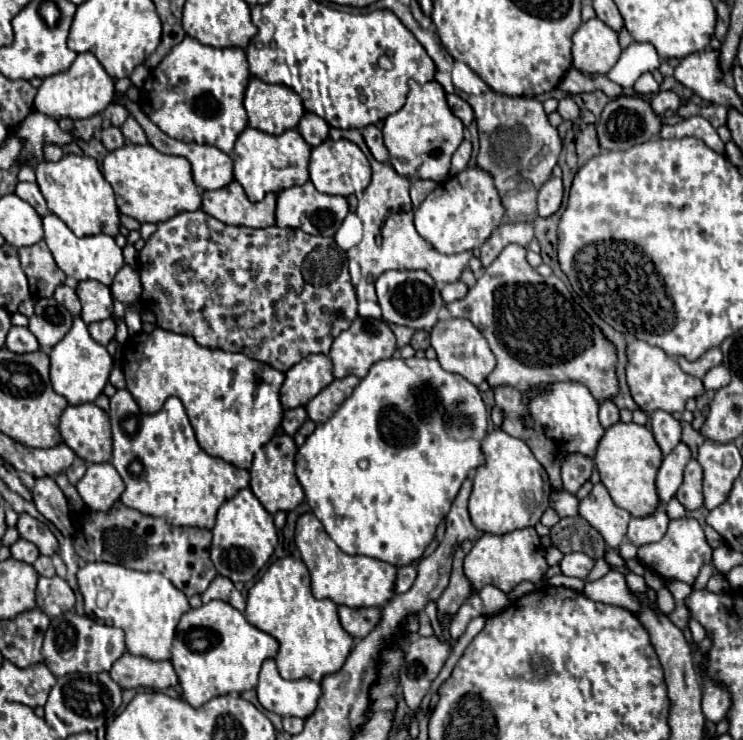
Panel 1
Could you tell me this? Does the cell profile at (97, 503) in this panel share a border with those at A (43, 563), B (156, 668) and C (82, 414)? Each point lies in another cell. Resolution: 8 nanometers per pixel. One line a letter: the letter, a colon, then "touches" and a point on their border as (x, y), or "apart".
A: apart
B: apart
C: touches (98, 462)

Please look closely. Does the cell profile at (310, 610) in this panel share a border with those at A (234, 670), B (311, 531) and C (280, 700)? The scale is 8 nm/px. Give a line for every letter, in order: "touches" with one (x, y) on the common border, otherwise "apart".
A: touches (263, 631)
B: touches (310, 583)
C: touches (292, 679)

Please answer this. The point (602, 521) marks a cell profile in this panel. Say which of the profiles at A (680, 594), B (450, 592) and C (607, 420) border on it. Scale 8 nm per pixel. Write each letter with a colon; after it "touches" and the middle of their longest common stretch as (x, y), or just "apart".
A: apart
B: apart
C: apart

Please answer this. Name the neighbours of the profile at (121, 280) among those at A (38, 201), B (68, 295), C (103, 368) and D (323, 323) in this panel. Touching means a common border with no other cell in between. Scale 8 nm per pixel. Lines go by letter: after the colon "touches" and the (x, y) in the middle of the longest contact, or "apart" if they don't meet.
A: apart
B: apart
C: apart
D: touches (140, 283)

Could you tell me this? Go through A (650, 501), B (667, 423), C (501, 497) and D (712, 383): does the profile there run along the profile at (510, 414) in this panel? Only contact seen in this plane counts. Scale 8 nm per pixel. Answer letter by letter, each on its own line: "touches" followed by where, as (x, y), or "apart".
A: touches (598, 443)
B: apart
C: touches (532, 453)
D: apart

